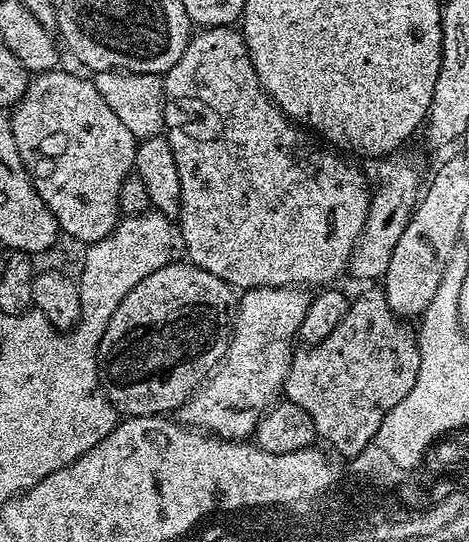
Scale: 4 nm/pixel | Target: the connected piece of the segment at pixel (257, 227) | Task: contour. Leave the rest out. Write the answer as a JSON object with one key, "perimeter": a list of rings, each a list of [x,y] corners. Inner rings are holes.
{"perimeter":[[[232,26],[207,27],[192,36],[179,61],[170,71],[166,71],[165,81],[165,125],[171,153],[175,153],[175,169],[179,169],[179,189],[181,190],[181,214],[179,216],[179,239],[185,242],[188,262],[201,267],[207,273],[215,273],[224,283],[237,289],[251,287],[299,287],[312,288],[312,283],[329,285],[332,279],[346,274],[349,259],[367,221],[371,187],[365,184],[361,171],[353,163],[348,163],[344,154],[322,145],[308,130],[302,129],[288,115],[282,113],[268,93],[261,88],[255,65],[251,65],[245,36]]]}

